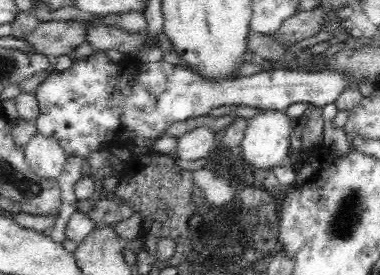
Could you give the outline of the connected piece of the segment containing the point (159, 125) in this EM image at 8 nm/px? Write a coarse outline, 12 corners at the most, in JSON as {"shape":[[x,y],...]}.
{"shape":[[103,51],[34,91],[37,134],[68,157],[163,138],[223,104],[334,102],[344,74],[201,79]]}

